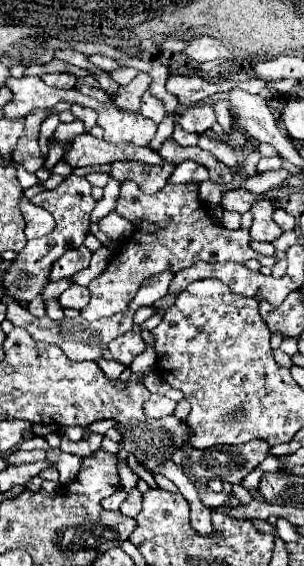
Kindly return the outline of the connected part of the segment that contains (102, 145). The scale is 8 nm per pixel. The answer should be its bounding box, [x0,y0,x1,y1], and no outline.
[62,134,164,168]

